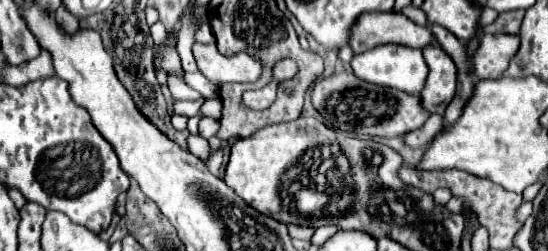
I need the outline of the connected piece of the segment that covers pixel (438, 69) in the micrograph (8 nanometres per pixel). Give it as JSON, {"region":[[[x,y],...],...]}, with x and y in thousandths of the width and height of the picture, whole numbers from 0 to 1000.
{"region":[[[777,183],[777,255],[785,271],[777,335],[766,367],[766,398],[785,454],[810,454],[818,406],[828,390],[832,351],[832,263],[825,231],[803,183]]]}

